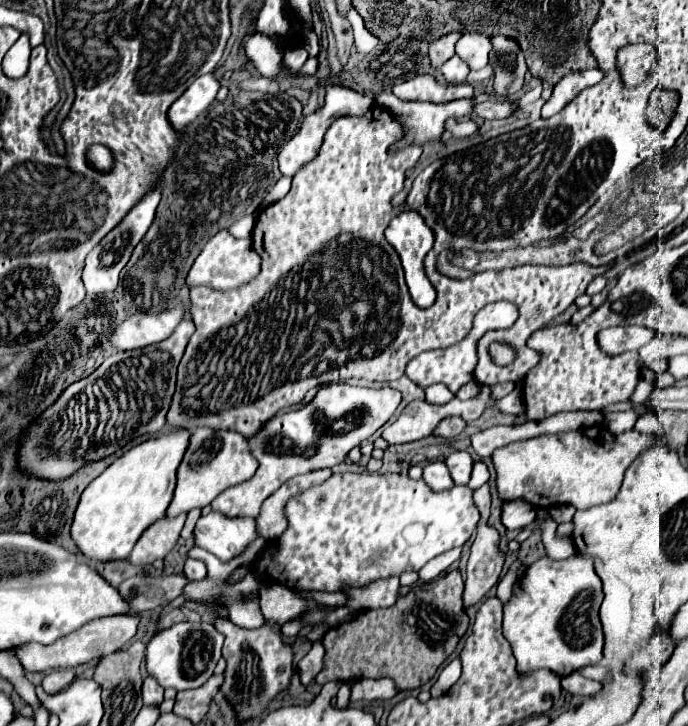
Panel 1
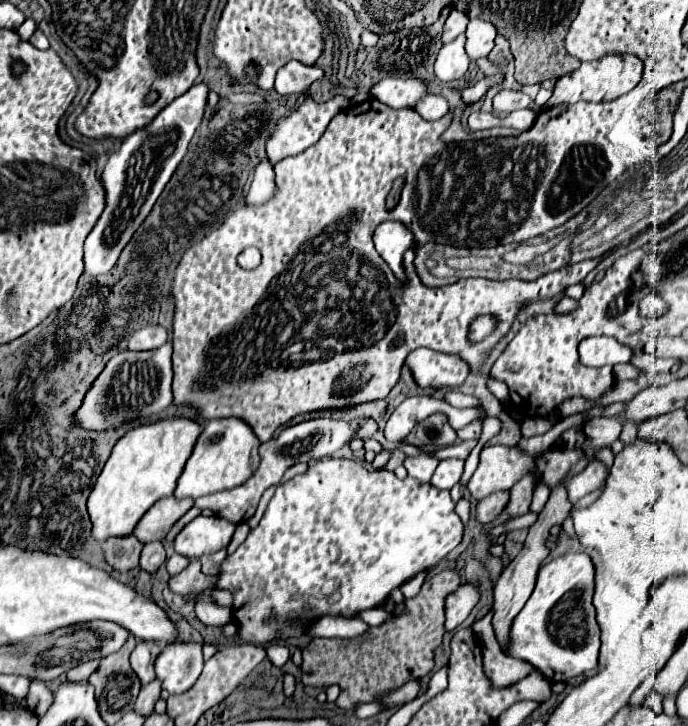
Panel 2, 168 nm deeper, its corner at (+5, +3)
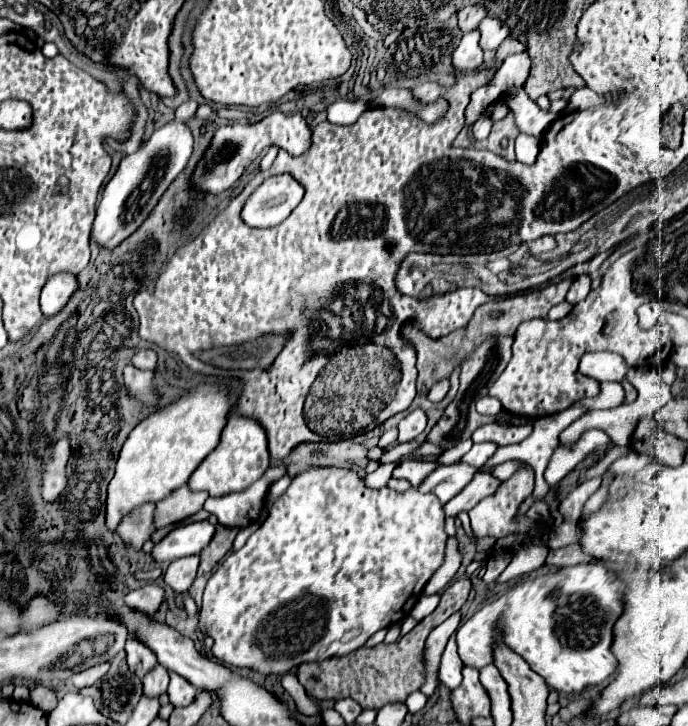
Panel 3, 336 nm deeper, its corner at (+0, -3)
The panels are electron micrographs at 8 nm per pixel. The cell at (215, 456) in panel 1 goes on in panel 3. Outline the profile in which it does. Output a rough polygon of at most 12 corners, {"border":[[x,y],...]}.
{"border":[[233,414],[191,490],[241,492],[269,468],[265,428]]}

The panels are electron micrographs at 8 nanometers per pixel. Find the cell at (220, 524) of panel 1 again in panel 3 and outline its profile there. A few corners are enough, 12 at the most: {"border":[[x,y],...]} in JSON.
{"border":[[209,520],[177,526],[153,546],[155,562],[199,554],[215,526]]}

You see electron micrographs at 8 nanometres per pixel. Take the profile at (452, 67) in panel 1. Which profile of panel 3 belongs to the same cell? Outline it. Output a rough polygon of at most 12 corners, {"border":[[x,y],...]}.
{"border":[[479,30],[467,32],[453,52],[459,72],[483,64]]}

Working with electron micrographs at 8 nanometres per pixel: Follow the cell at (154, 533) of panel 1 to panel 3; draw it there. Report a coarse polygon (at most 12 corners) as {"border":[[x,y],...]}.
{"border":[[179,486],[157,502],[163,528],[199,512],[209,496]]}

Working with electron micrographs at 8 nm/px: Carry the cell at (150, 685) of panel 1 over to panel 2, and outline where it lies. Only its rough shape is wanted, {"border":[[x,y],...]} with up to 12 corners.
{"border":[[140,642],[130,664],[142,686],[154,676],[154,660],[160,652],[156,642]]}

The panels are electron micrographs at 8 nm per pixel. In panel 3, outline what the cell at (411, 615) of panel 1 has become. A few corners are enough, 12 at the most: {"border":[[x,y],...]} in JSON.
{"border":[[455,580],[393,644],[297,668],[307,696],[363,708],[405,702],[423,682],[423,642],[471,592]]}

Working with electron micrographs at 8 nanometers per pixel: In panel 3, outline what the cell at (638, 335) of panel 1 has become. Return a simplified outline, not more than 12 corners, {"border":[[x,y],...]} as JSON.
{"border":[[613,352],[581,356],[581,374],[621,382],[625,360]]}

